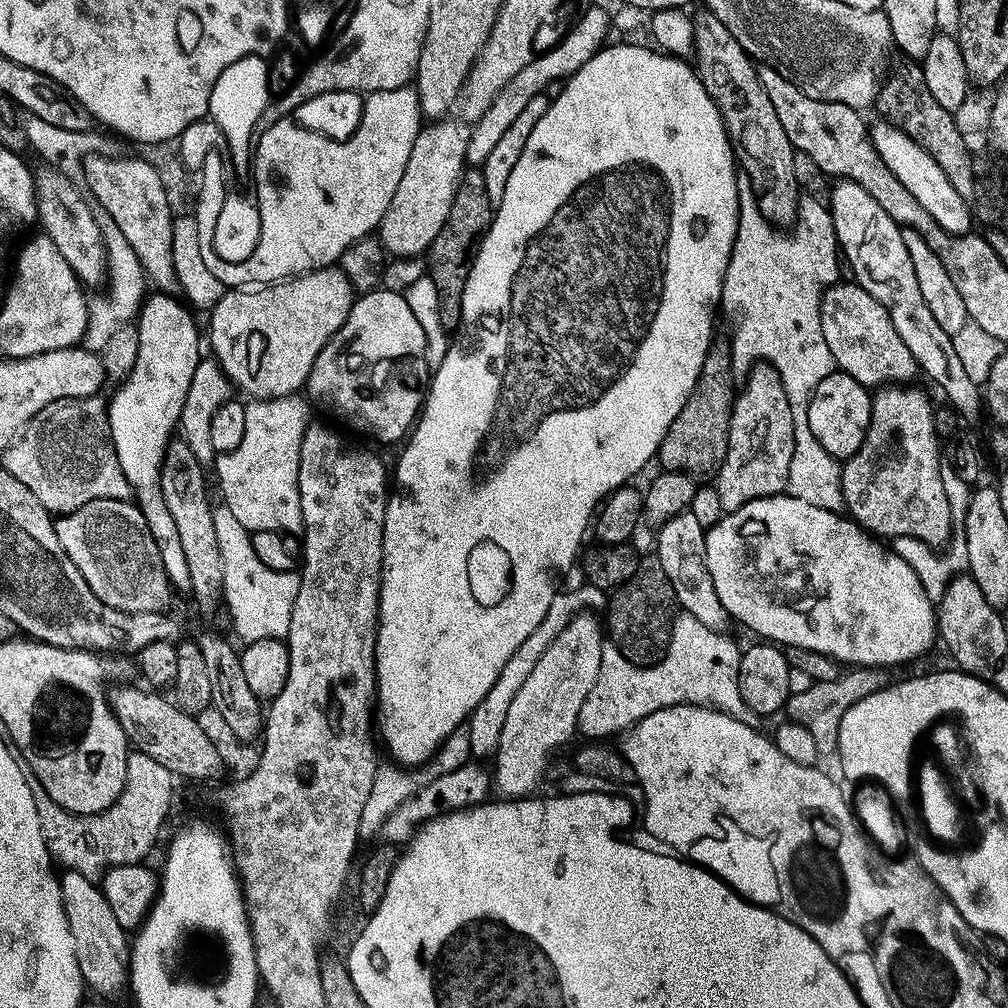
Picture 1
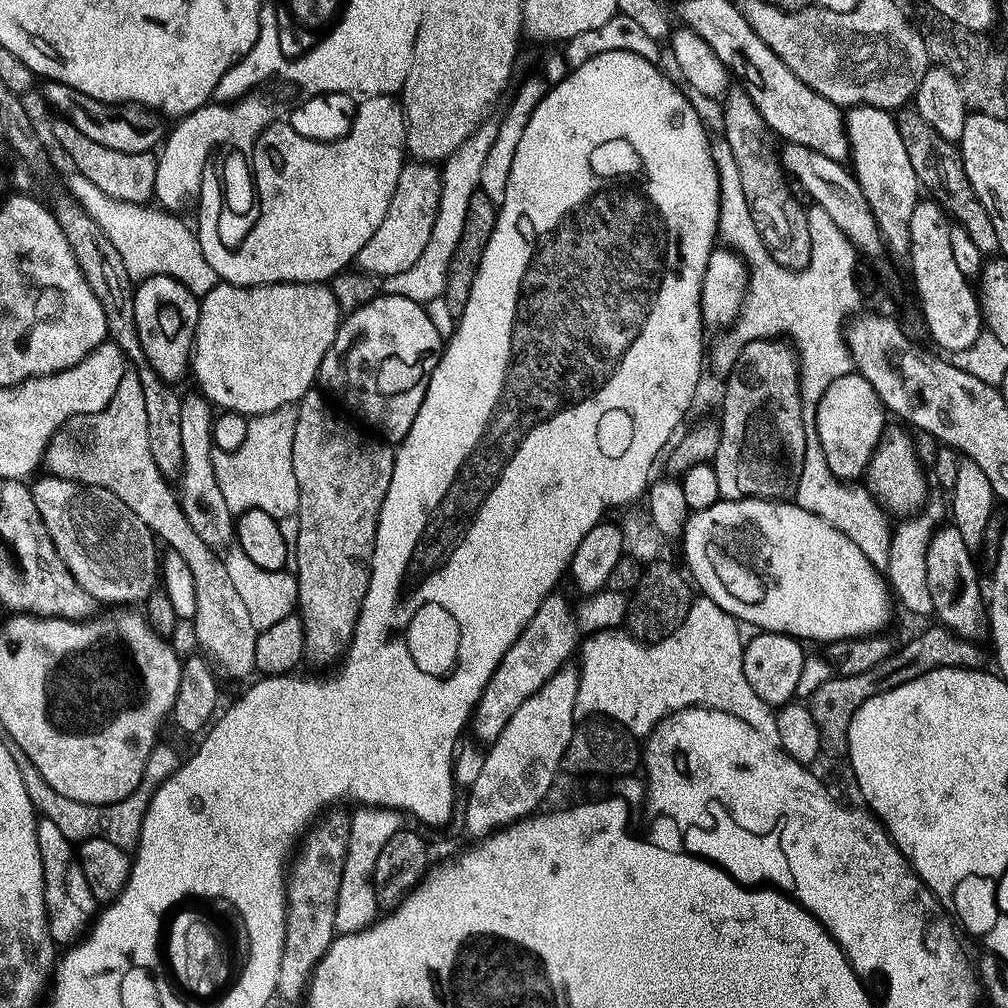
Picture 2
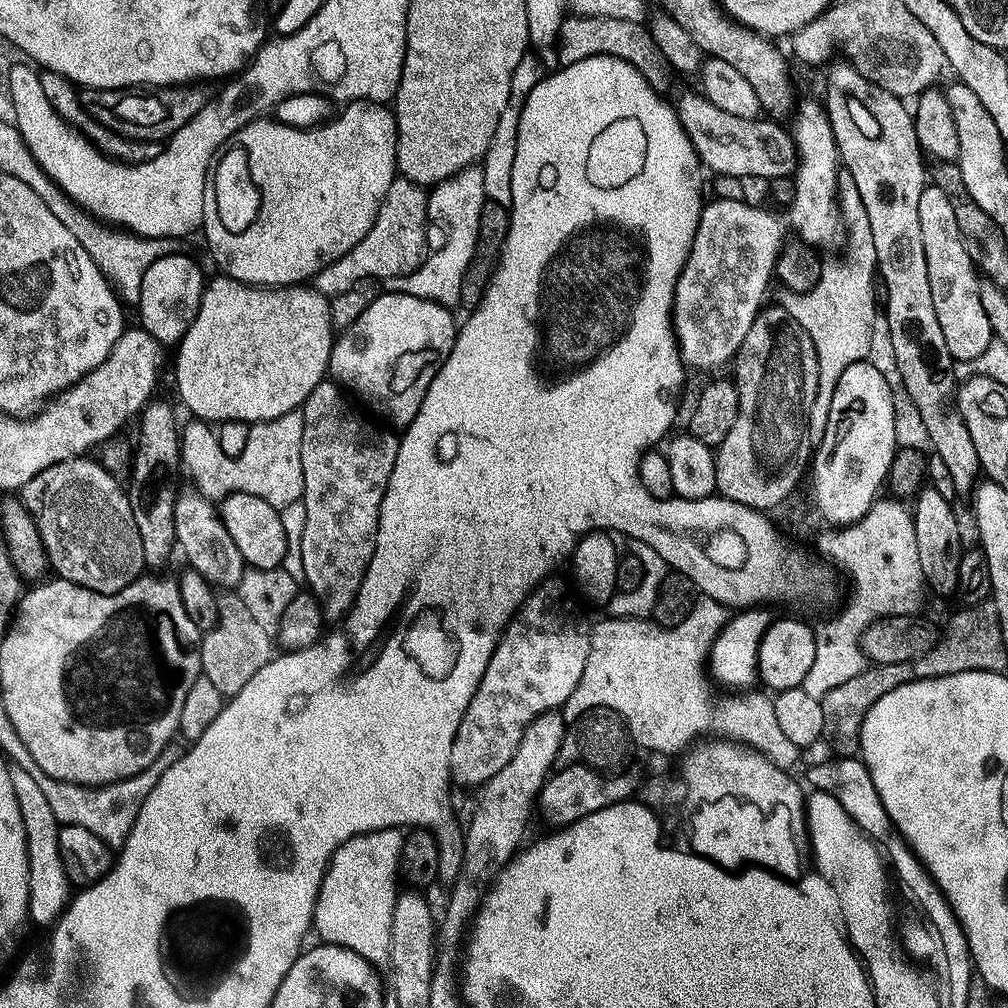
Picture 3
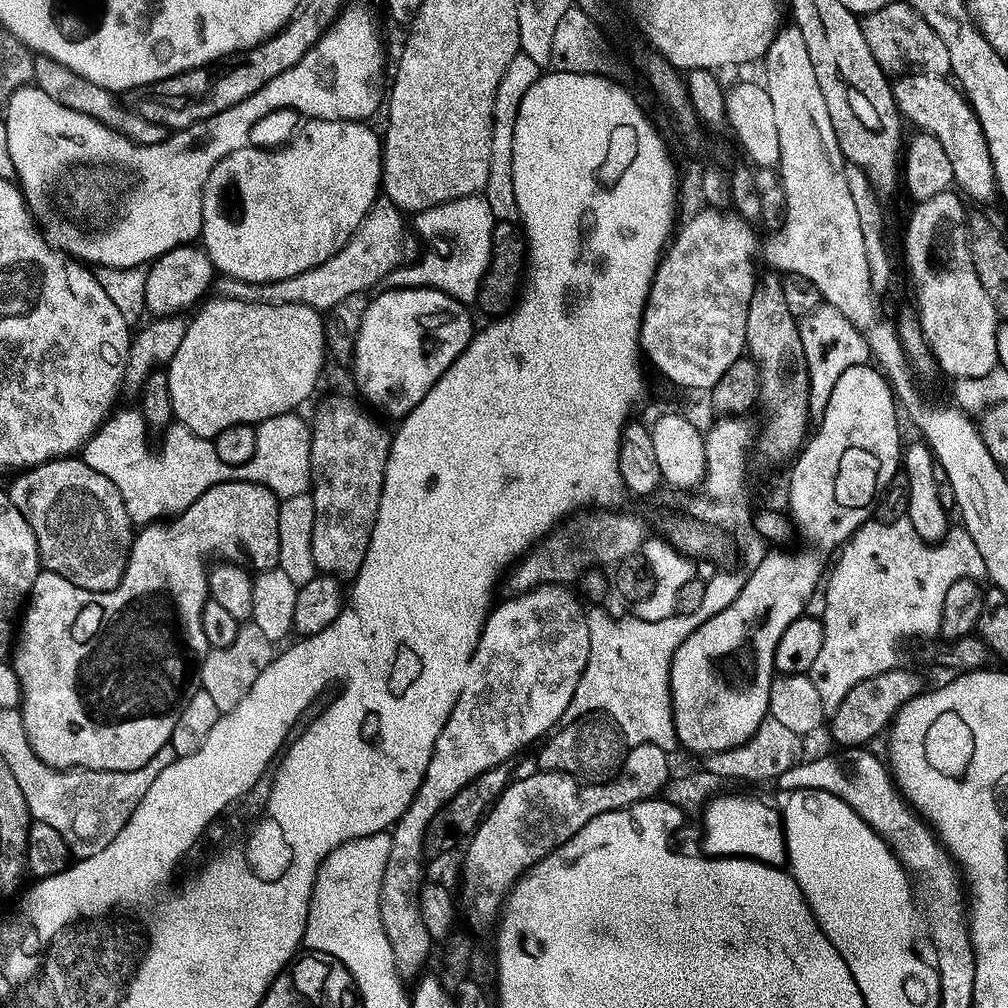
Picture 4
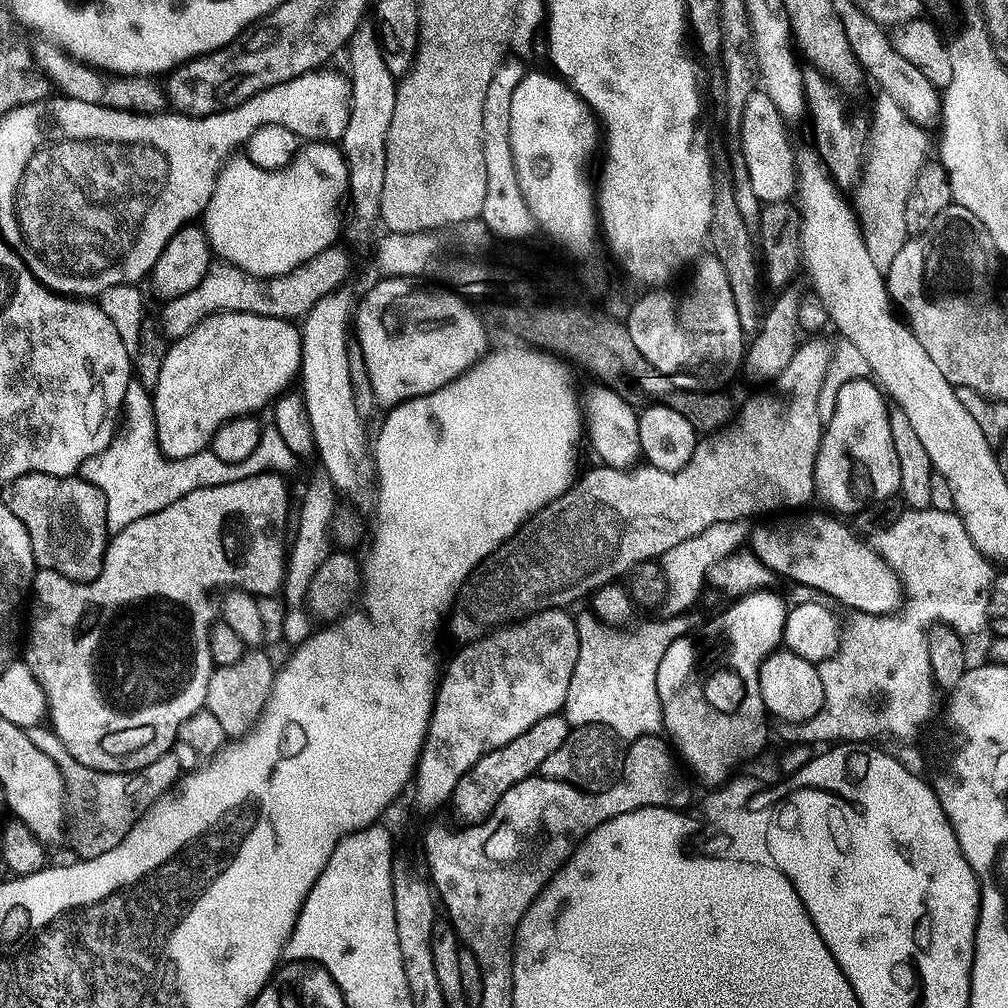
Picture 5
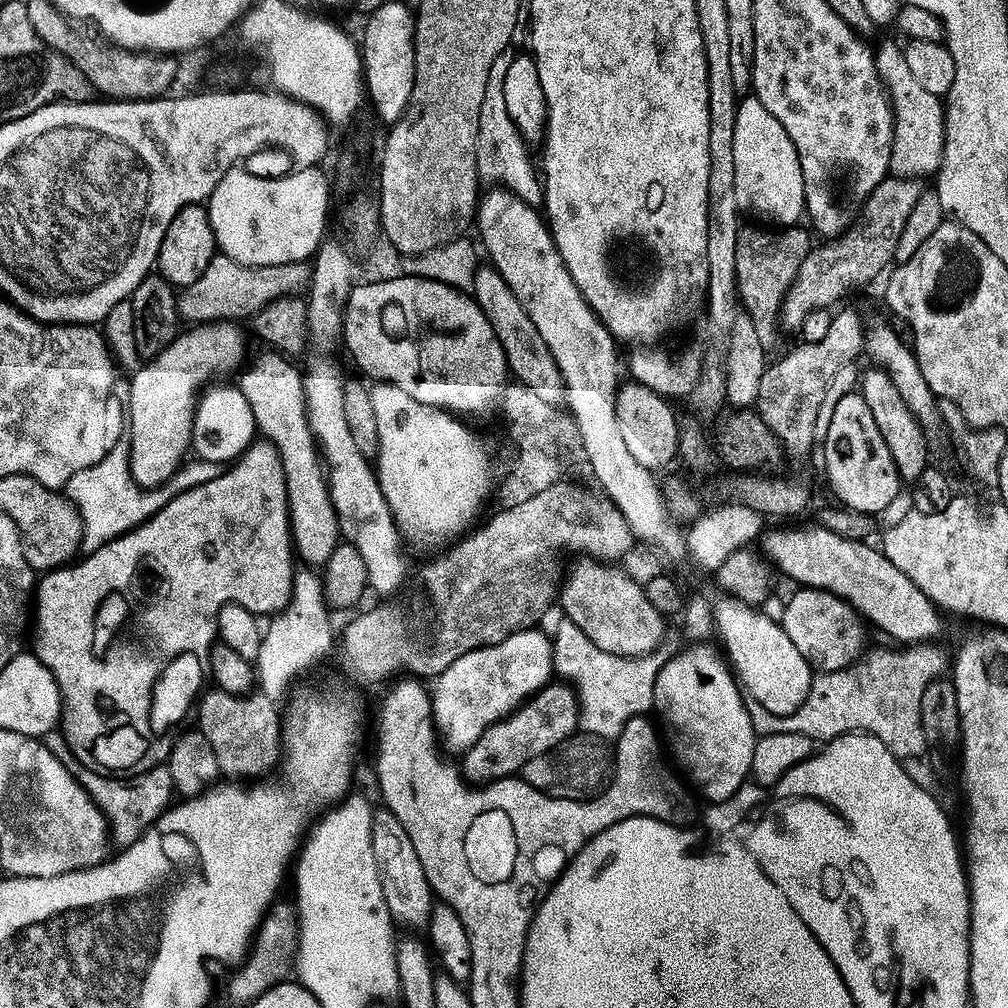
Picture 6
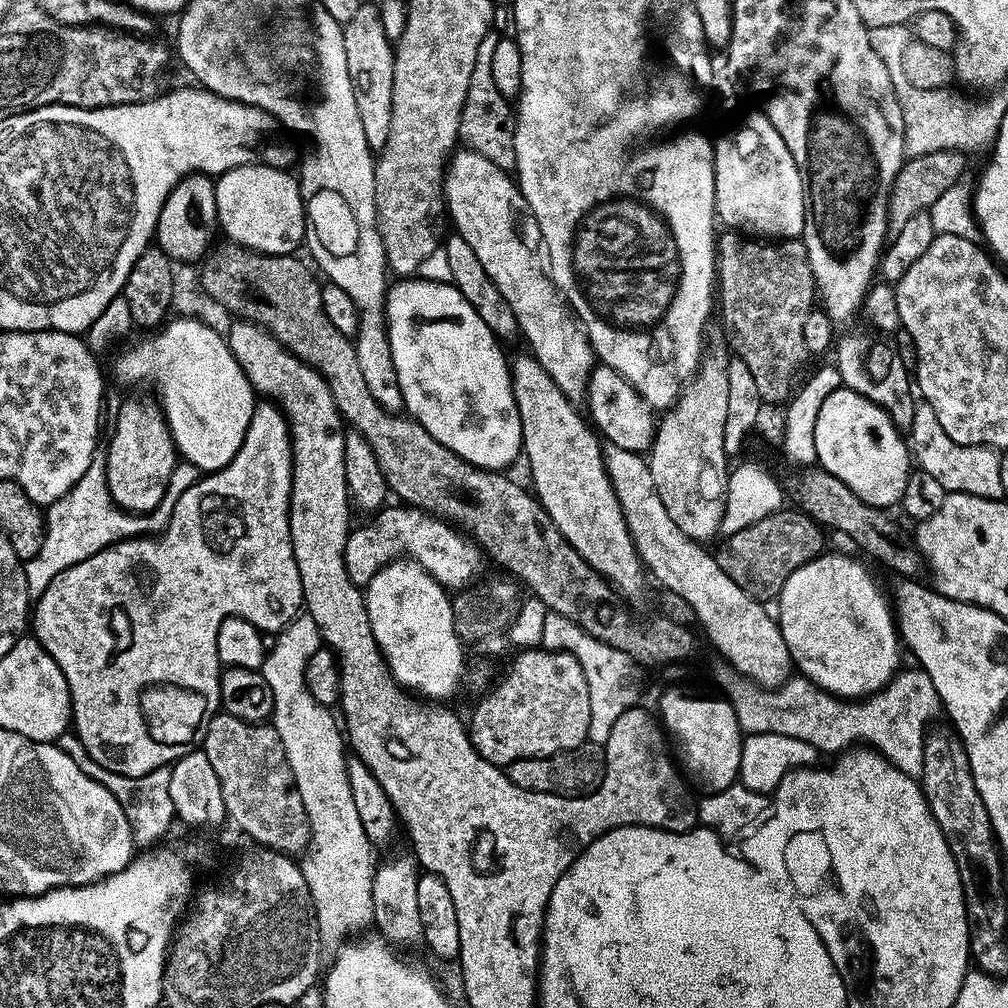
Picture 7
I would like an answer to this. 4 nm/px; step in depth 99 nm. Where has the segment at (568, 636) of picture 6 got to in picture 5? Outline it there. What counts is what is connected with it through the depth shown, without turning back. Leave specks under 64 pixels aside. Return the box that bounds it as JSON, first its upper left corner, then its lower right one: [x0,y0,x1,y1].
[562,610,689,742]

